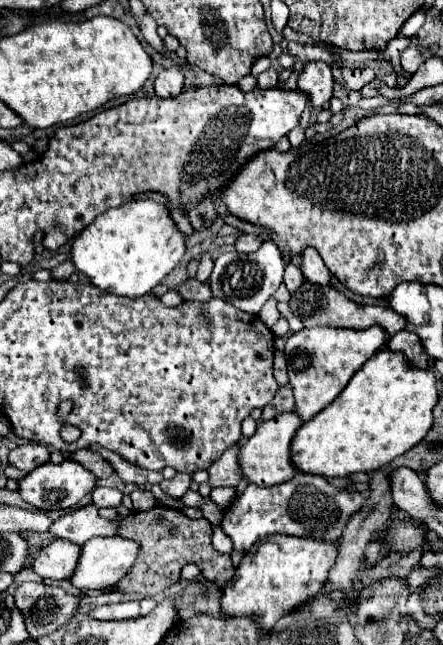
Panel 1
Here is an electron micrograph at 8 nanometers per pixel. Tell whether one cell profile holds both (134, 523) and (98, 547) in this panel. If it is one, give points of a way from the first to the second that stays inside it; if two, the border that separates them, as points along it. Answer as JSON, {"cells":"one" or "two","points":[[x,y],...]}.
{"cells":"two","points":[[114,588],[119,583],[119,580],[131,570],[133,564],[136,563],[139,551],[139,545],[134,540],[117,535]]}

